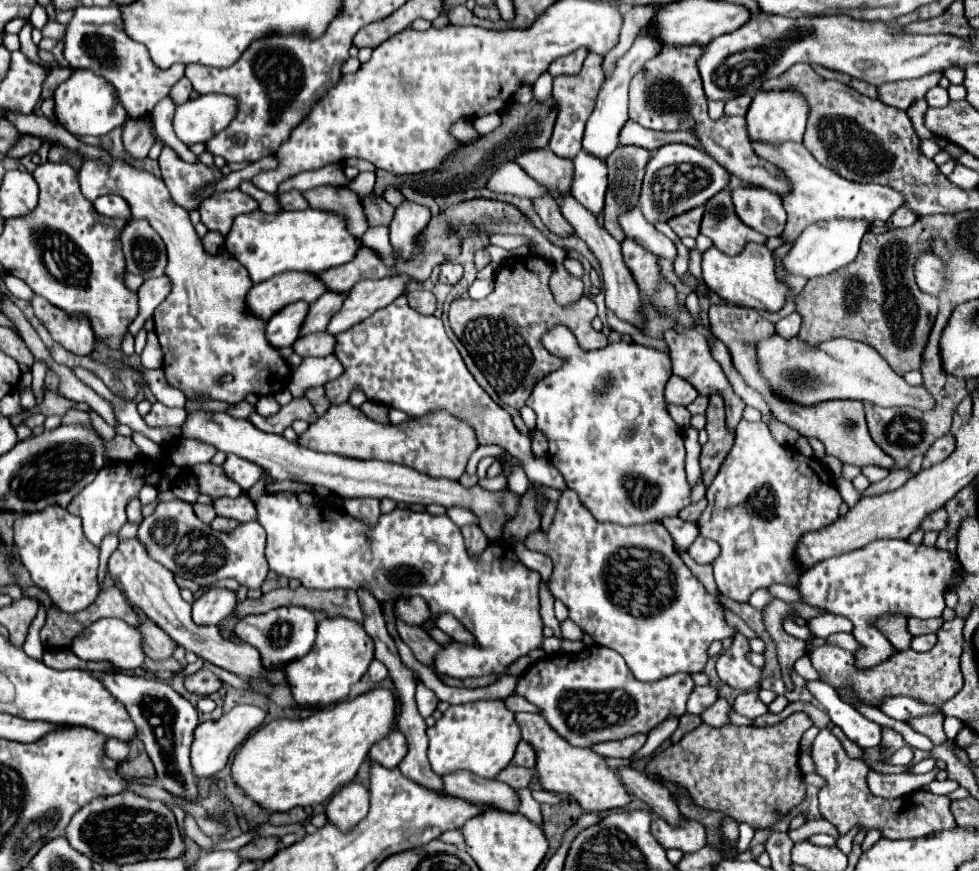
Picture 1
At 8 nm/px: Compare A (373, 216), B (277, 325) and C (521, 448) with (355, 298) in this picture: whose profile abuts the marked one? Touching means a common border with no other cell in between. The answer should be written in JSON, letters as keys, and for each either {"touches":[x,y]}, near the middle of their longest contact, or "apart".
{"A":"apart","B":"apart","C":{"touches":[370,315]}}

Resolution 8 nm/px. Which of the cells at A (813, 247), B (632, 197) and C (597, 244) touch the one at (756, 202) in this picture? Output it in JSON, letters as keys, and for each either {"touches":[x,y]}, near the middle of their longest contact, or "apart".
{"A":"apart","B":"apart","C":"apart"}

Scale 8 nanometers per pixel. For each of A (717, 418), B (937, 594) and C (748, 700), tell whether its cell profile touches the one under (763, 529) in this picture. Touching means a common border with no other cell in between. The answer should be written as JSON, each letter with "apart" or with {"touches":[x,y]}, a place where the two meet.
{"A":{"touches":[722,461]},"B":{"touches":[797,578]},"C":"apart"}

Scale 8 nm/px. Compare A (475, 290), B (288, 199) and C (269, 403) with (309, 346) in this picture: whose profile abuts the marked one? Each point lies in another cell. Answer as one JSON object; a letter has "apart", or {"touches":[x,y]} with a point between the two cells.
{"A":"apart","B":"apart","C":"apart"}

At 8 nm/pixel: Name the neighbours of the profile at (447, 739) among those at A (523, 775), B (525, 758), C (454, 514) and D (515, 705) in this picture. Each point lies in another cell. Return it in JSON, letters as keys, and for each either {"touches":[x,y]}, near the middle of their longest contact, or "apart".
{"A":{"touches":[502,769]},"B":{"touches":[514,751]},"C":"apart","D":{"touches":[507,707]}}

